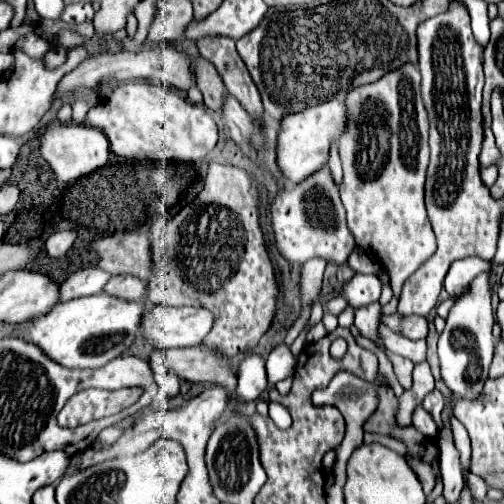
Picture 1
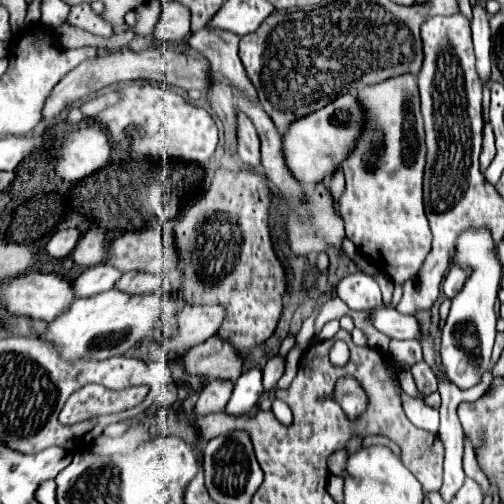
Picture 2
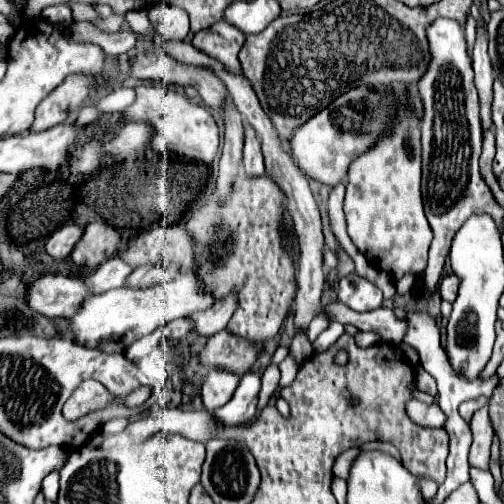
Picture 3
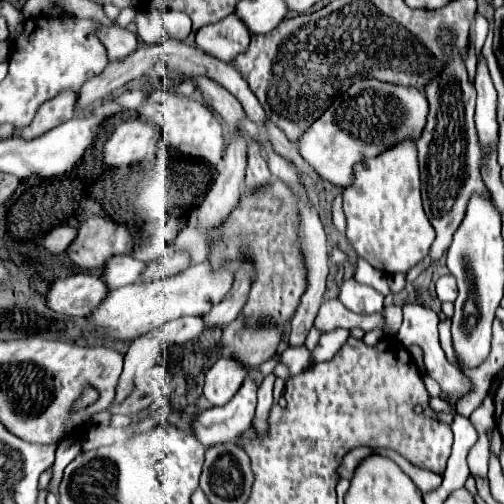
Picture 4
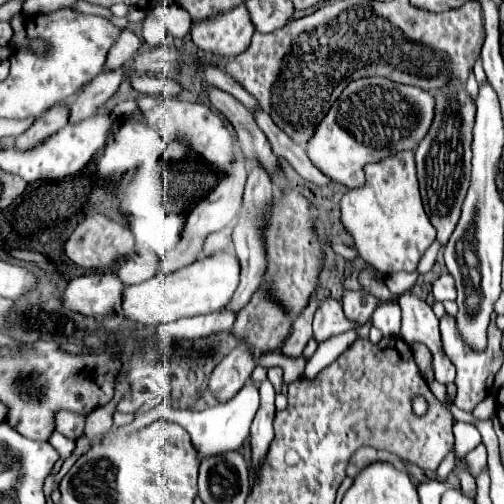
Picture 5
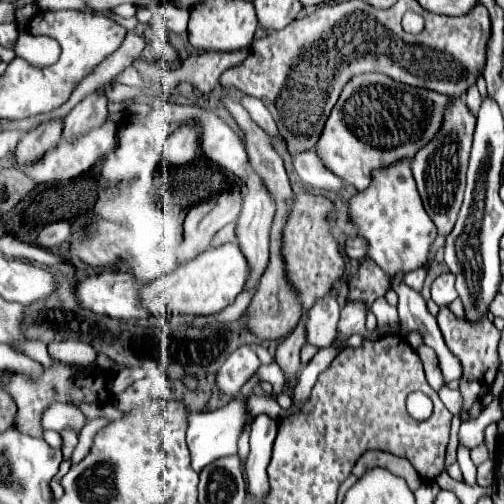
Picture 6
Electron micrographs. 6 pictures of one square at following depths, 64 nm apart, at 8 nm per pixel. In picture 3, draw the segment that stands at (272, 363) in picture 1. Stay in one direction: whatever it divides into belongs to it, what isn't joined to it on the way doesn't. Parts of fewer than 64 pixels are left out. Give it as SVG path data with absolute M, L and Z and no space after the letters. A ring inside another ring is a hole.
M268 366L262 374L262 388L258 394L258 410L264 410L270 396L274 394L274 390L278 388L278 380L280 380L280 370L278 366Z

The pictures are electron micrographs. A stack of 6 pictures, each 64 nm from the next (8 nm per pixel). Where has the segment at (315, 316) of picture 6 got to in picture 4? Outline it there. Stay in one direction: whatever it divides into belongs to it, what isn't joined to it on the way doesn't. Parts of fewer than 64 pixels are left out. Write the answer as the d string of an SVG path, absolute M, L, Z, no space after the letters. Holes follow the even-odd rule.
M326 300L314 320L314 328L320 330L320 334L332 332L336 328L350 330L356 326L370 332L372 328L382 328L382 318L380 318L380 314L356 316L354 312L348 312L344 308L344 304L340 304L340 300Z

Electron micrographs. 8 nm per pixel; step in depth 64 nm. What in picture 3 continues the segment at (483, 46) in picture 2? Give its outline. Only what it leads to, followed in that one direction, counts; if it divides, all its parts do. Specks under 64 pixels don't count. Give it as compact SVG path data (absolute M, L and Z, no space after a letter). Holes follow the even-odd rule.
M478 30L476 36L476 46L474 46L474 84L478 88L478 98L480 98L480 124L482 130L492 130L492 100L494 100L494 90L492 90L494 74L490 66L490 56L488 56L488 40L482 30Z

